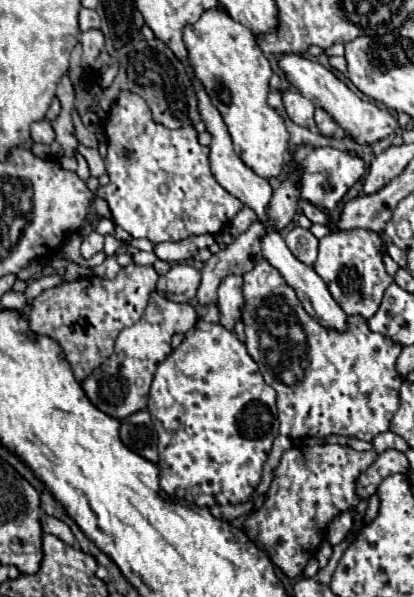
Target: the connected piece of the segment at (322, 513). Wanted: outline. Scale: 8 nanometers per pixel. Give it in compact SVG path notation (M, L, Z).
M318 444L310 446L310 464L302 454L302 448L292 446L284 452L276 476L266 492L264 504L244 520L246 536L268 554L268 558L288 576L302 574L310 558L316 556L320 544L326 540L330 522L346 510L356 508L360 496L356 492L356 480L378 458L374 450L356 452L350 446Z

